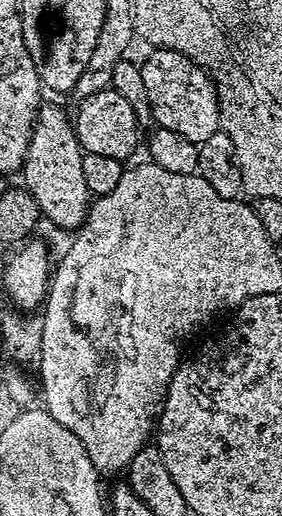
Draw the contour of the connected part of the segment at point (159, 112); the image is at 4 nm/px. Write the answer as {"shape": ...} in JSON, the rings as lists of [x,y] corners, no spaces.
{"shape":[[[152,48],[149,53],[140,64],[140,73],[142,82],[146,82],[146,98],[150,98],[153,121],[197,145],[206,142],[210,134],[221,131],[220,103],[211,75],[173,48]]]}

